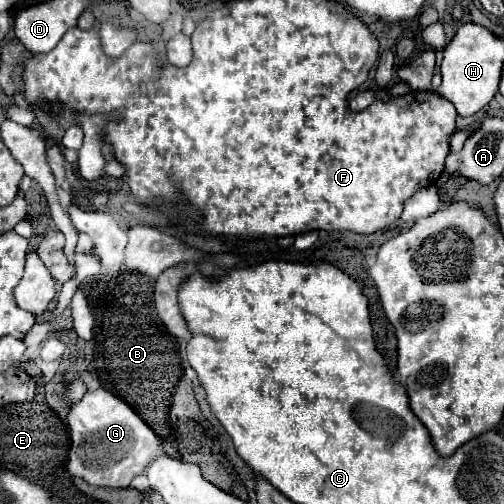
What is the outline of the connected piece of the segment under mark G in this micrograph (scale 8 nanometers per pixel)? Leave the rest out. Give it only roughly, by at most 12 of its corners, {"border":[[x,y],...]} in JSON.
{"border":[[99,386],[67,412],[67,470],[129,488],[159,437]]}

